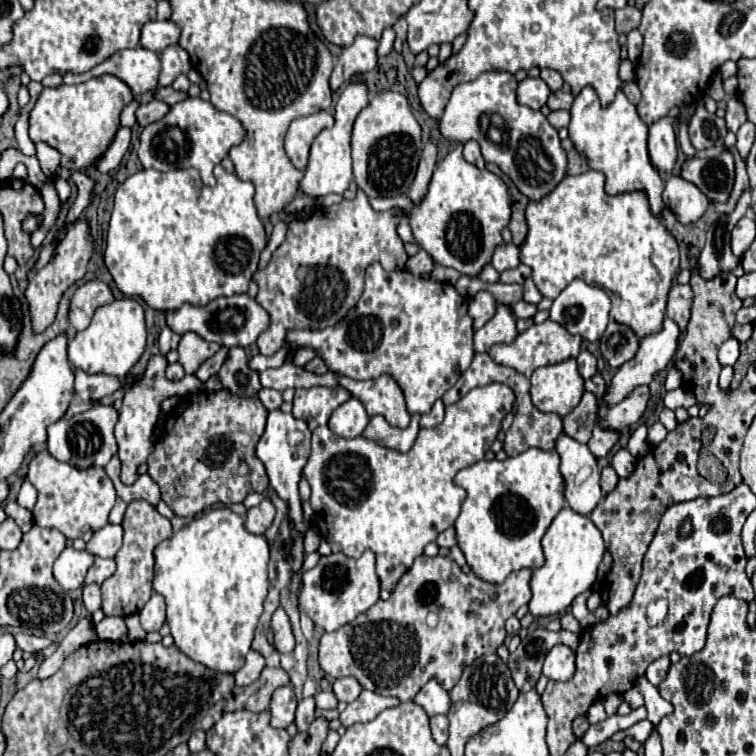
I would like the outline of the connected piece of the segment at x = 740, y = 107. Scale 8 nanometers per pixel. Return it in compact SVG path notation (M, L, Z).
M731 97L727 101L727 115L725 115L725 119L727 119L727 127L731 131L738 131L739 127L747 121L745 107L739 98Z

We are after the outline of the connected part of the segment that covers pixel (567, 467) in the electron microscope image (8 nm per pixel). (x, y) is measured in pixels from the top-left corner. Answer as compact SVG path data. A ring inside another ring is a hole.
M565 433L559 435L555 449L561 455L561 473L567 483L567 505L581 515L589 515L603 497L599 487L599 469L593 453L587 445L577 443Z

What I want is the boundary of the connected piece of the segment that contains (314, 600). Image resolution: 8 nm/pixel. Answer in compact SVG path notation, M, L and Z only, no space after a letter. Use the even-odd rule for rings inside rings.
M365 551L359 559L351 559L343 553L331 553L321 557L319 563L301 577L303 585L299 589L299 611L311 617L313 623L325 631L335 631L351 623L357 615L379 601L379 579L375 575L373 551Z

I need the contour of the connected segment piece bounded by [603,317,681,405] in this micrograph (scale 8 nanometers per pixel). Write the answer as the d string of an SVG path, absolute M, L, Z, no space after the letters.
M667 317L665 323L663 323L663 329L661 329L659 333L653 333L653 335L647 335L645 339L641 339L641 343L639 343L639 353L635 353L635 357L633 357L631 361L627 361L625 365L619 367L619 371L615 373L613 383L611 383L611 387L607 389L607 393L605 393L603 399L605 399L609 405L615 405L615 403L619 403L621 399L625 399L627 393L631 393L637 385L649 385L651 379L653 379L653 375L659 373L659 371L663 371L663 369L671 363L673 355L679 351L679 341L681 341L681 329L675 325L675 321L671 321L671 319Z

